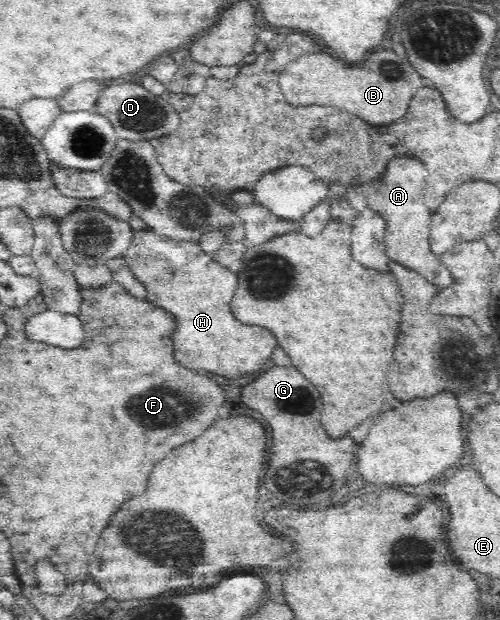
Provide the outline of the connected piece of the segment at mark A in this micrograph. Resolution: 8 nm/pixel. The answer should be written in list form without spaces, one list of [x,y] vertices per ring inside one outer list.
[[[394,156],[388,160],[388,166],[384,174],[381,174],[368,188],[365,193],[368,199],[368,206],[378,210],[386,221],[384,232],[385,251],[389,260],[395,260],[398,264],[404,265],[422,274],[428,282],[441,289],[452,284],[451,272],[445,264],[440,262],[440,257],[430,250],[430,218],[434,211],[426,208],[422,190],[426,186],[428,170],[422,160],[404,156]]]

